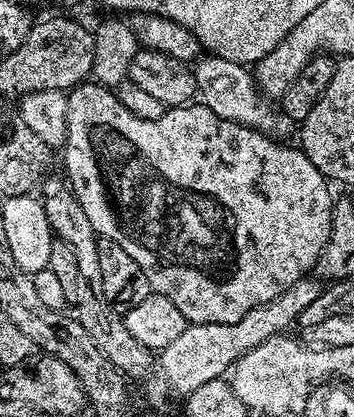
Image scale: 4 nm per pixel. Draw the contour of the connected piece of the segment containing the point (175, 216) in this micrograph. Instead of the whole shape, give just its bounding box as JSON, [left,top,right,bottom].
[63,80,335,324]

